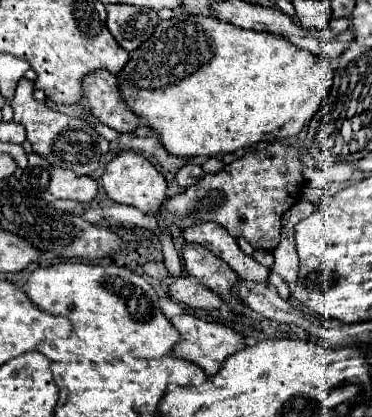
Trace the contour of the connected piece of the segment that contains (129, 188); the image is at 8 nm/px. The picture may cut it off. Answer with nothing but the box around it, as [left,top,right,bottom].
[100,151,168,213]

